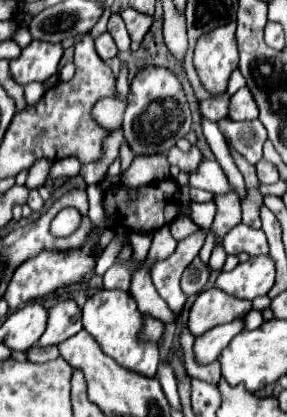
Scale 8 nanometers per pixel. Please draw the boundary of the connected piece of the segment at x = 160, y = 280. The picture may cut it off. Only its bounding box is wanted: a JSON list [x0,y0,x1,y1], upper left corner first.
[149,234,205,314]

